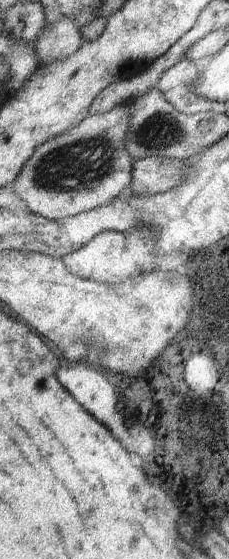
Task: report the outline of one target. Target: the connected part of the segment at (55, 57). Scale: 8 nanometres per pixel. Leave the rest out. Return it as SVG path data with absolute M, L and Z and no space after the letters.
M69 18L47 26L36 45L40 67L47 68L61 60L69 60L85 43L79 26Z

